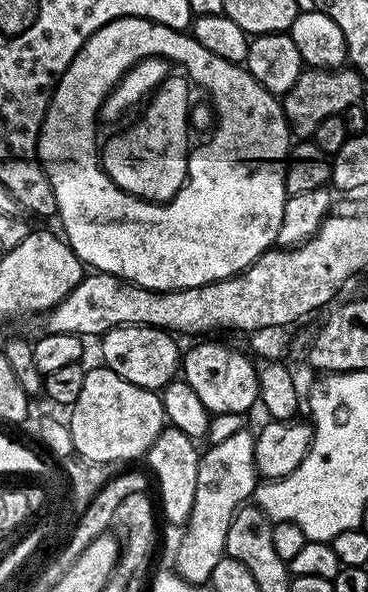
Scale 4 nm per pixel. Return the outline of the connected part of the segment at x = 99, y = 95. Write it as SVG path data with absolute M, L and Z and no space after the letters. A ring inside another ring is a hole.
M122 16L105 26L101 26L101 30L97 30L92 34L83 43L81 50L77 50L77 54L70 66L59 76L59 80L55 83L51 93L51 101L39 131L39 160L43 164L43 172L53 186L53 194L57 198L57 220L63 223L62 235L67 243L70 244L71 249L77 254L77 258L82 260L88 269L96 272L108 272L142 288L150 288L157 292L174 292L184 288L205 286L230 276L236 276L238 272L244 272L261 254L271 251L277 234L281 230L281 214L285 214L285 202L288 197L285 190L285 178L283 177L284 161L286 161L289 151L289 139L287 140L287 136L289 137L289 129L287 120L283 117L283 106L280 97L274 96L269 90L265 90L265 86L258 84L246 67L233 62L225 62L225 58L217 58L217 54L212 54L211 51L205 50L205 46L201 46L201 42L197 42L186 31L178 32L169 26L161 26L157 22L146 20L144 16ZM151 56L159 56L161 59L170 61L175 66L180 64L184 68L182 71L185 73L187 80L195 86L200 84L211 95L211 100L215 103L215 116L219 119L215 124L215 133L199 149L196 150L195 148L188 155L187 180L184 182L183 188L167 203L143 200L141 197L134 196L131 193L120 191L120 188L111 181L109 174L103 169L100 163L100 149L97 147L97 144L95 146L95 119L100 119L107 96L110 95L112 88L118 84L119 80L139 60L149 59Z

